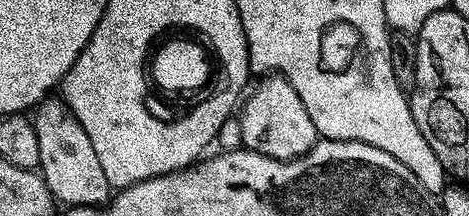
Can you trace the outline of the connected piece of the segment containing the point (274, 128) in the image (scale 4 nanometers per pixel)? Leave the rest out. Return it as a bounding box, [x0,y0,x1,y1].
[240,74,319,160]

